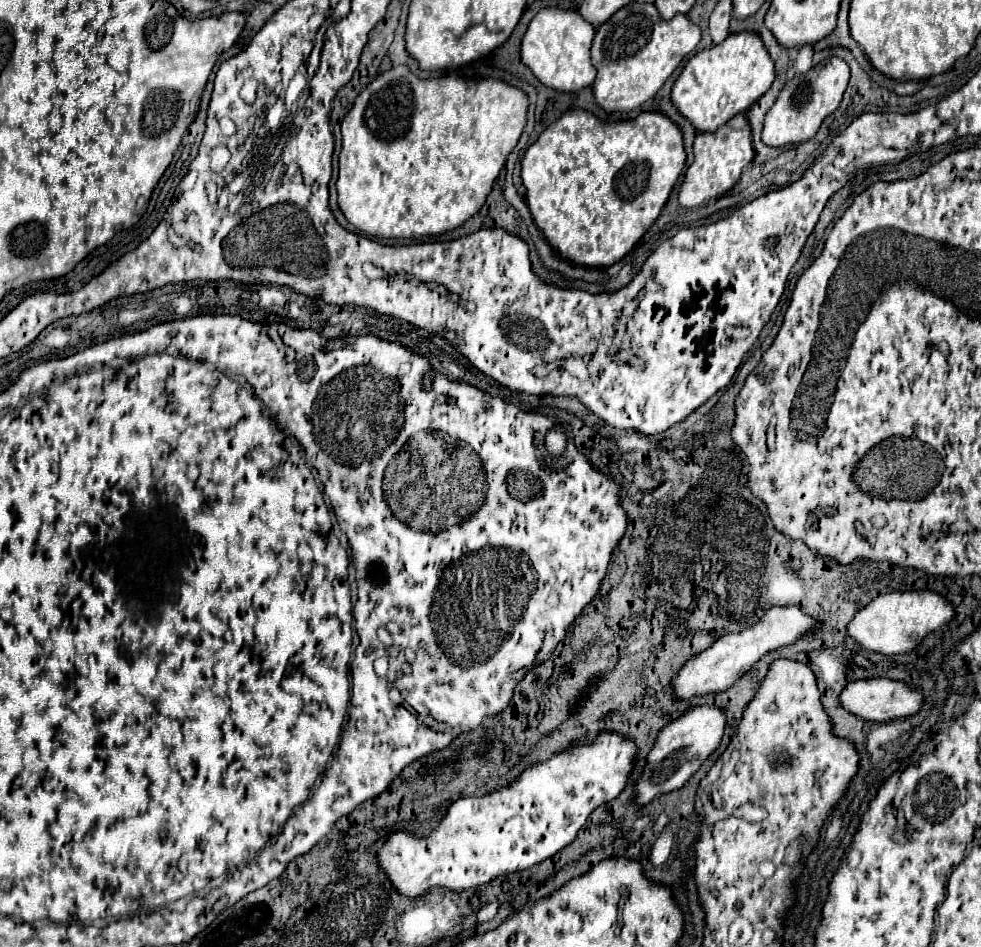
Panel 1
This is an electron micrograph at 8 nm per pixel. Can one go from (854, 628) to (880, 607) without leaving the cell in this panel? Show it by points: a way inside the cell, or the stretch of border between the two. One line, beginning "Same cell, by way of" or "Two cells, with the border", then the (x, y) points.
Same cell, by way of (867, 618)

